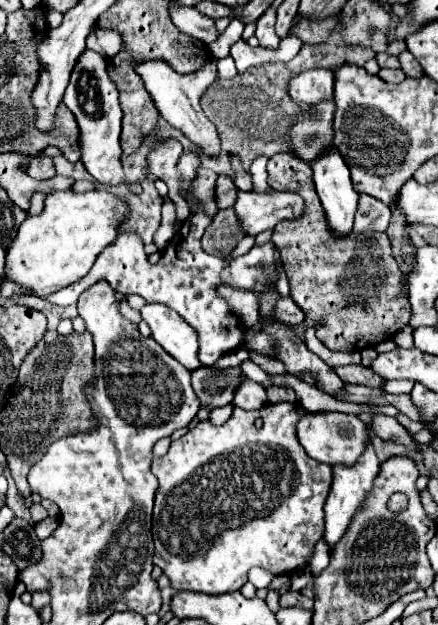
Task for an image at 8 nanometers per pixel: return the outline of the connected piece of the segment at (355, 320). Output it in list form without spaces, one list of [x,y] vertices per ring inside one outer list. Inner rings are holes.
[[[277,154],[269,158],[267,172],[271,188],[299,192],[307,204],[305,214],[299,220],[279,222],[273,232],[273,242],[281,252],[281,262],[287,270],[291,298],[305,314],[305,322],[295,326],[297,336],[305,340],[305,330],[313,324],[321,324],[317,338],[329,350],[337,352],[365,350],[393,338],[397,330],[409,324],[411,305],[408,296],[399,292],[401,272],[391,256],[387,234],[367,232],[365,236],[351,234],[345,236],[345,240],[335,240],[323,218],[323,206],[315,192],[311,166],[299,162],[297,156]]]

